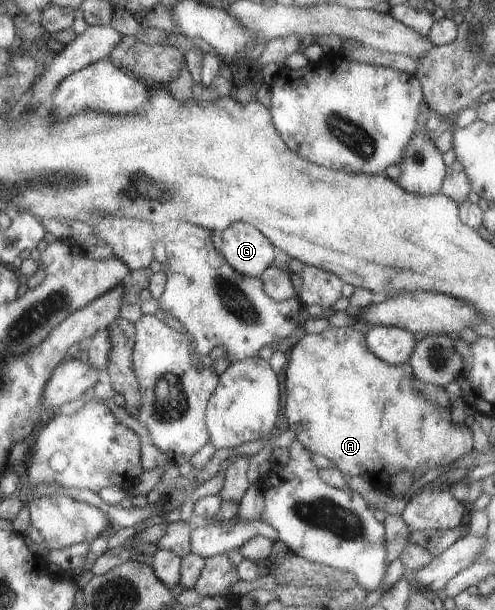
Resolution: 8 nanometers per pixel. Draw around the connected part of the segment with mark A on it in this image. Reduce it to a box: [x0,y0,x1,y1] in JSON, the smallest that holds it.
[280,327,473,490]

